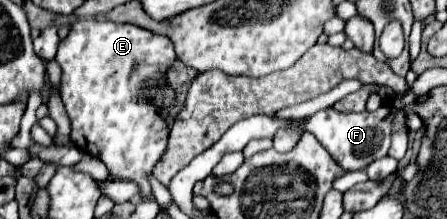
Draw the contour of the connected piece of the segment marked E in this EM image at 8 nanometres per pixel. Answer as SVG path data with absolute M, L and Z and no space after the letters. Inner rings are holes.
M78 19L70 35L60 41L56 55L62 67L60 95L72 121L74 145L82 153L102 159L112 177L138 181L144 197L152 195L146 175L166 151L168 127L142 95L150 81L172 67L174 59L174 45L166 35L106 19Z

